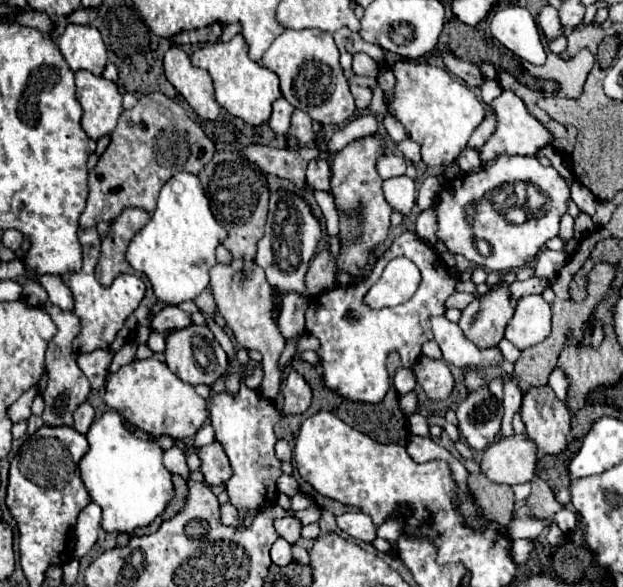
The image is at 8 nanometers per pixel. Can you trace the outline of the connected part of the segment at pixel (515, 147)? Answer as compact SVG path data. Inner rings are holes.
M503 91L493 103L491 109L497 117L497 131L493 133L493 137L481 147L481 161L493 161L499 155L535 155L539 149L551 145L555 141L553 133L543 127L525 107L525 103L513 93L513 91Z

